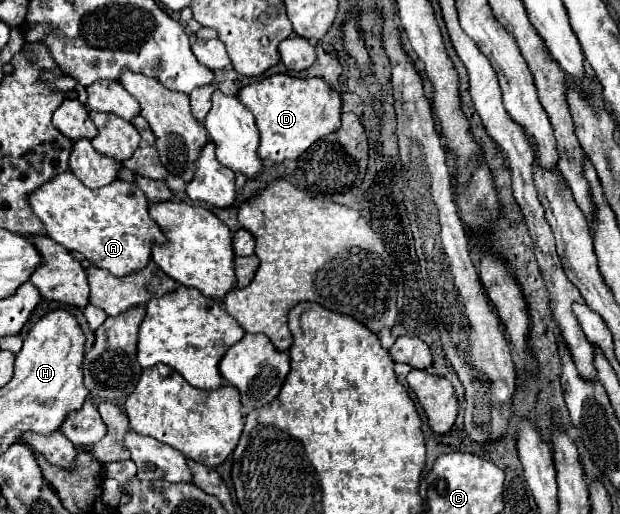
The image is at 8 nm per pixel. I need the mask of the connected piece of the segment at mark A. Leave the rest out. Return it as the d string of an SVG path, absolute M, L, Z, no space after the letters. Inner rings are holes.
M64 172L32 192L30 204L54 242L84 254L92 266L108 270L118 278L140 272L150 262L152 248L168 242L148 214L148 198L132 182L114 180L104 188L90 190L72 172Z

